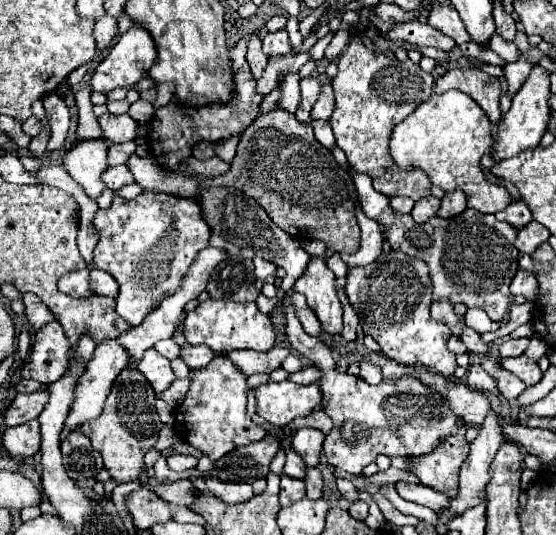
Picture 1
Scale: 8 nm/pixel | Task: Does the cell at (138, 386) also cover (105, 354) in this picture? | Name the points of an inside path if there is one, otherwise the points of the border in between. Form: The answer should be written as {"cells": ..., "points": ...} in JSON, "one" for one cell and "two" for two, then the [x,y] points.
{"cells":"two","points":[[75,430],[78,425],[101,415],[106,397],[109,395],[118,373],[134,363]]}

